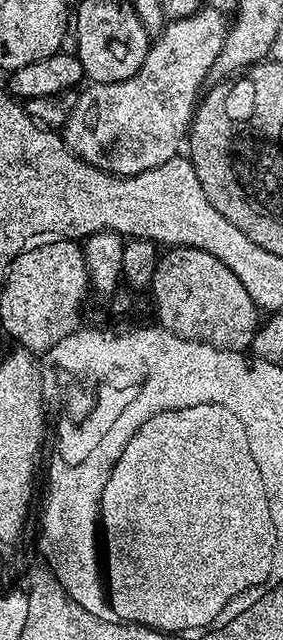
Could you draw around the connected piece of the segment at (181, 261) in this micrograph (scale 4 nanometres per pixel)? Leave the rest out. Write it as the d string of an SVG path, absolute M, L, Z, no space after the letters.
M167 249L158 259L154 273L154 306L158 309L157 321L181 338L210 342L221 350L235 352L251 345L260 325L259 307L248 296L244 284L235 274L206 274L190 254L177 254Z

